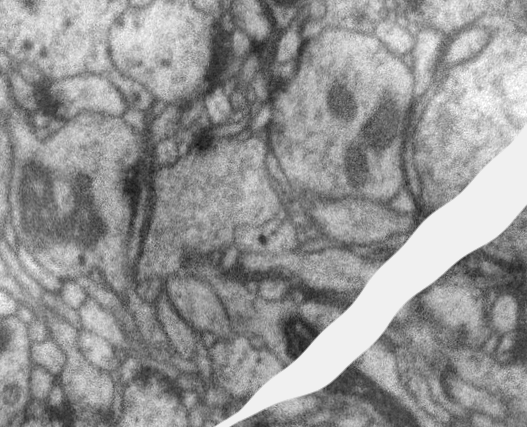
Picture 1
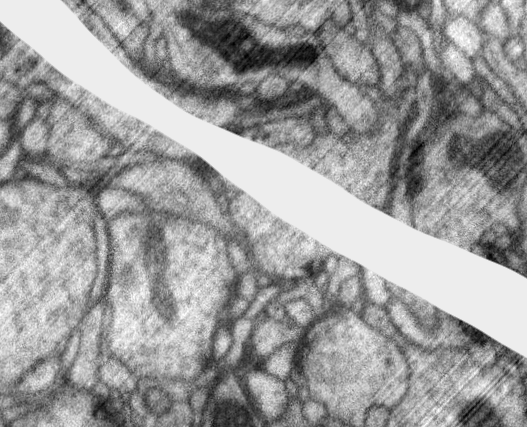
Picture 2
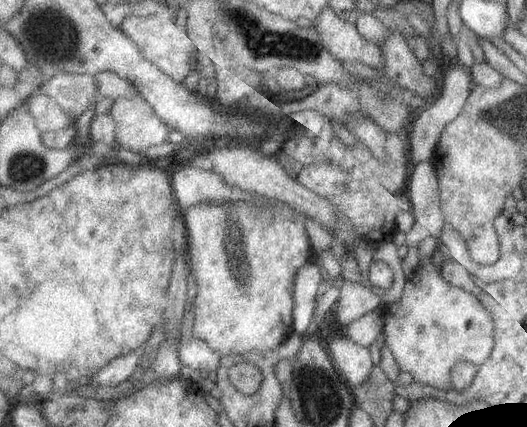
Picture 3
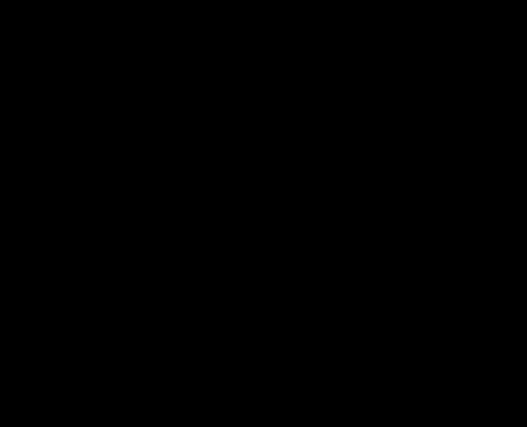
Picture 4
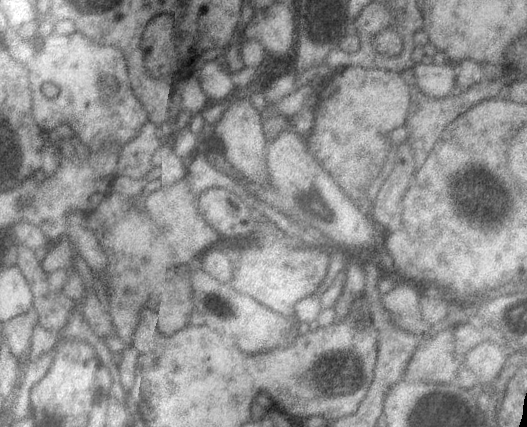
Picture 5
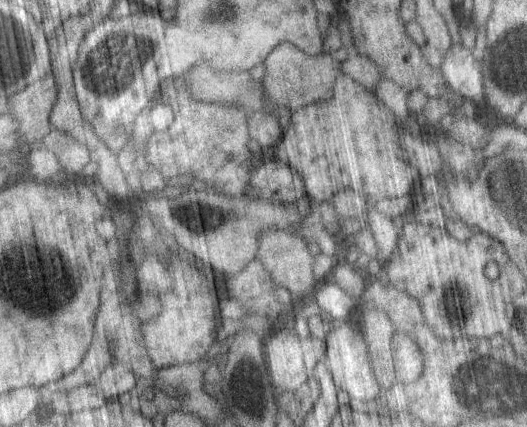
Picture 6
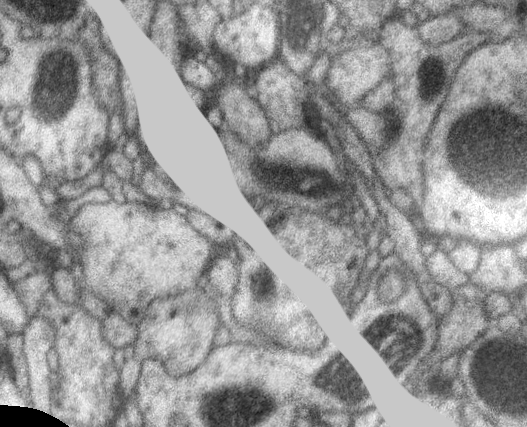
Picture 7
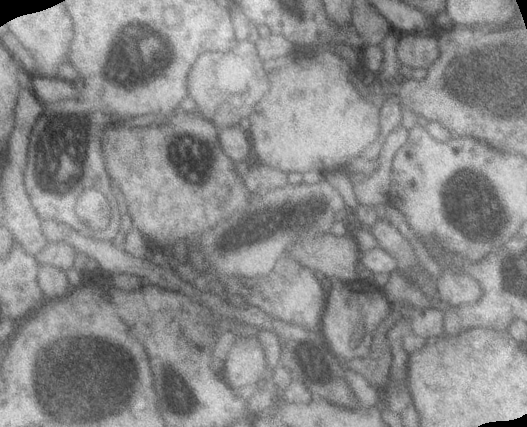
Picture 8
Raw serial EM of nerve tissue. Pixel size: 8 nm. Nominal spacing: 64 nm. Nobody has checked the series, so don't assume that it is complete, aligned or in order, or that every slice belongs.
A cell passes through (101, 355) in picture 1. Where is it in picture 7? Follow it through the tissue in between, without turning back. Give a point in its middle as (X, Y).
(6, 304)

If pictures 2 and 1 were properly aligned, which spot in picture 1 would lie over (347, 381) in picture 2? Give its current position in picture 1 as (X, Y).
(173, 34)

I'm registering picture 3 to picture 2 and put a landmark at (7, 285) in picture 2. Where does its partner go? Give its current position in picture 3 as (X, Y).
(84, 282)

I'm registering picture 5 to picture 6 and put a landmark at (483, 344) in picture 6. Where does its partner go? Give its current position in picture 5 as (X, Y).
(85, 25)

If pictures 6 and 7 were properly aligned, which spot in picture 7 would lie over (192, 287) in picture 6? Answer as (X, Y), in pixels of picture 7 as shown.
(338, 118)

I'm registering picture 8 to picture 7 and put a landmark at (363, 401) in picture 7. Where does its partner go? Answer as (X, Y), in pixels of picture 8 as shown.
(40, 125)

